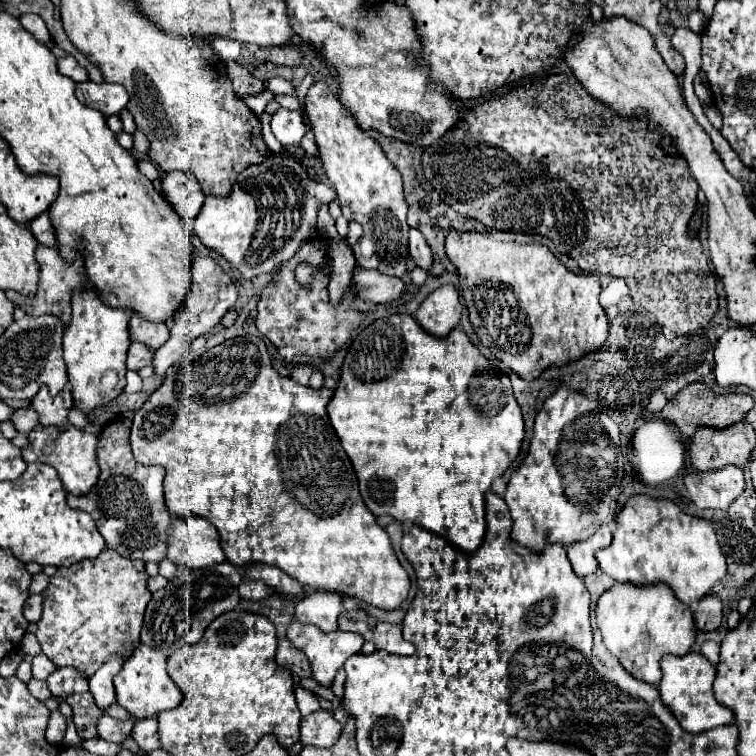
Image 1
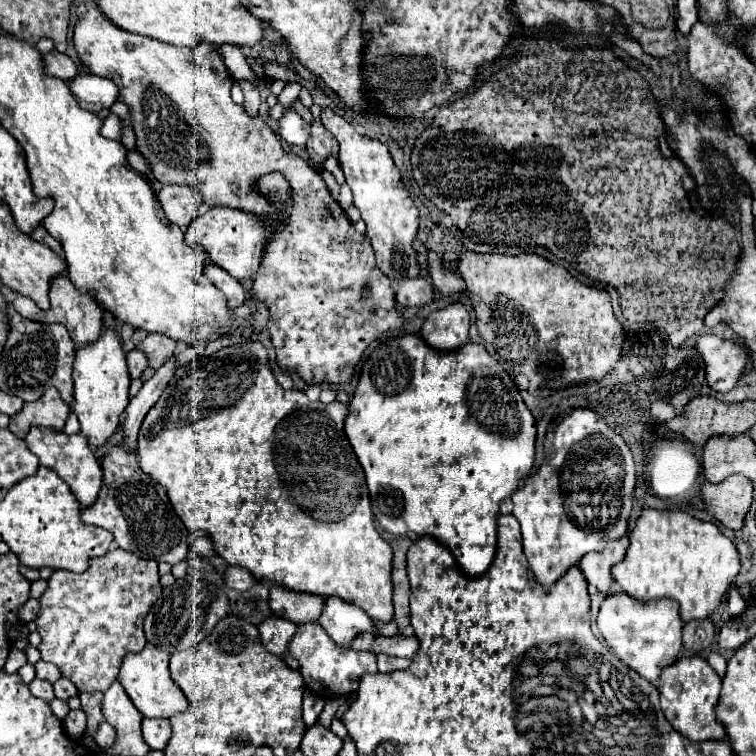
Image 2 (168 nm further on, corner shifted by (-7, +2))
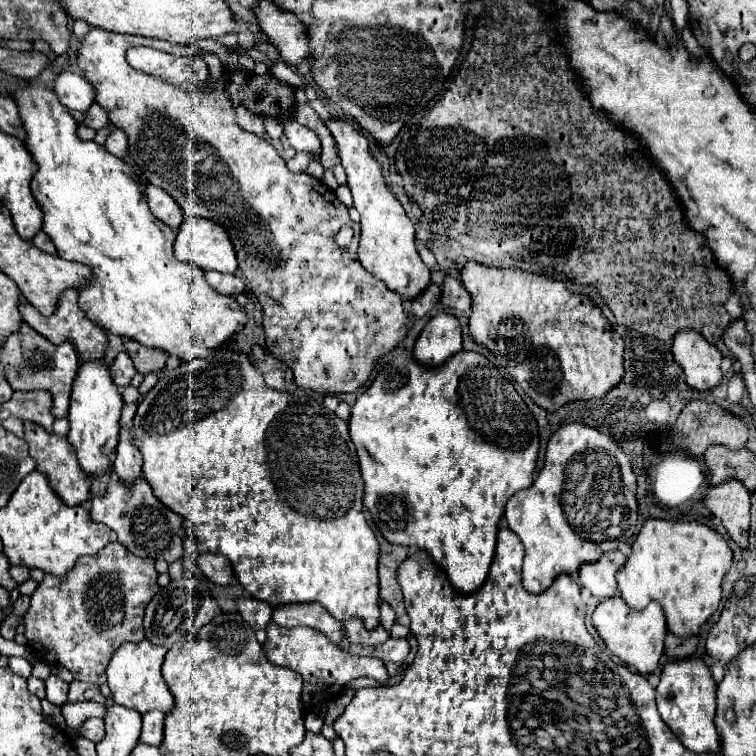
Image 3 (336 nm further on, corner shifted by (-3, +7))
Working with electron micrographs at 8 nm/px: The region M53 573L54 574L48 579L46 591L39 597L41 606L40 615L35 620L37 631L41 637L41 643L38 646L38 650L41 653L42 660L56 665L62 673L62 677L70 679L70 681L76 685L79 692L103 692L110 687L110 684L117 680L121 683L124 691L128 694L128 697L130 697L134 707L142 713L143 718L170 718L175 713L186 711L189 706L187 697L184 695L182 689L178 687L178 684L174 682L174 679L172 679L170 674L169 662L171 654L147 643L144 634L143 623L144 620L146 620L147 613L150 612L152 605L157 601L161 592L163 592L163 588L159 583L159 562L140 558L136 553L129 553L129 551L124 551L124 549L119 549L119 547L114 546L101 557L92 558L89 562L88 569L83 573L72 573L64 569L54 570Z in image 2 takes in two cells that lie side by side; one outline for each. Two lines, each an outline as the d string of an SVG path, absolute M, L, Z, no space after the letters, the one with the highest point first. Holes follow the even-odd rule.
M114 546L101 557L92 558L83 573L54 570L46 591L39 597L40 615L35 620L41 637L38 650L43 661L56 665L62 677L70 679L79 692L103 692L117 680L122 660L127 653L144 649L147 639L143 623L152 605L163 592L159 583L159 562L143 559Z
M147 643L138 653L127 653L122 660L117 681L130 697L134 707L142 713L143 718L170 718L175 713L188 709L186 695L172 679L169 662L171 654L157 649Z

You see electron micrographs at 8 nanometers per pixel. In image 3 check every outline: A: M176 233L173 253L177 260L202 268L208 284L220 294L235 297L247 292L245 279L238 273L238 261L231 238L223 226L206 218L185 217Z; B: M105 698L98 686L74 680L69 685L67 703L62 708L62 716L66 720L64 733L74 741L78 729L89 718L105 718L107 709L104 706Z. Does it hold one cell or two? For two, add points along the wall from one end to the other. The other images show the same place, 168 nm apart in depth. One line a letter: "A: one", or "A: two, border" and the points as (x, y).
A: two, border (205, 271), (214, 269), (223, 273), (237, 273)
B: two, border (67, 703), (91, 700), (103, 705)

